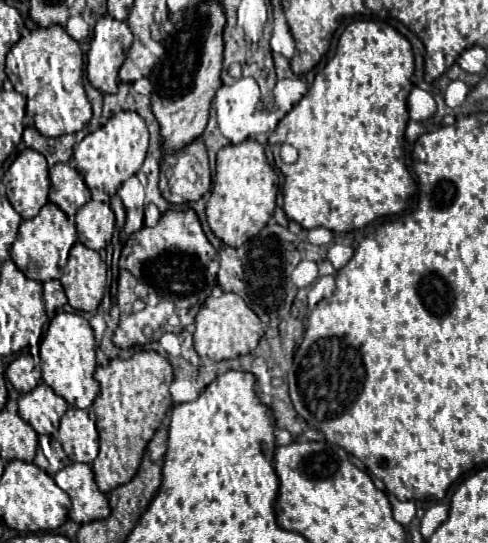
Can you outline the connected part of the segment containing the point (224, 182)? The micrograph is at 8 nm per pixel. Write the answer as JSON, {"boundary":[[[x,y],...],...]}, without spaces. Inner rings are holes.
{"boundary":[[[246,139],[238,145],[224,147],[224,151],[216,155],[216,181],[212,185],[212,195],[206,203],[206,215],[208,215],[208,225],[212,233],[230,247],[242,247],[248,239],[256,237],[264,229],[268,219],[272,217],[276,207],[276,195],[278,195],[278,175],[268,165],[264,149],[258,141]]]}

